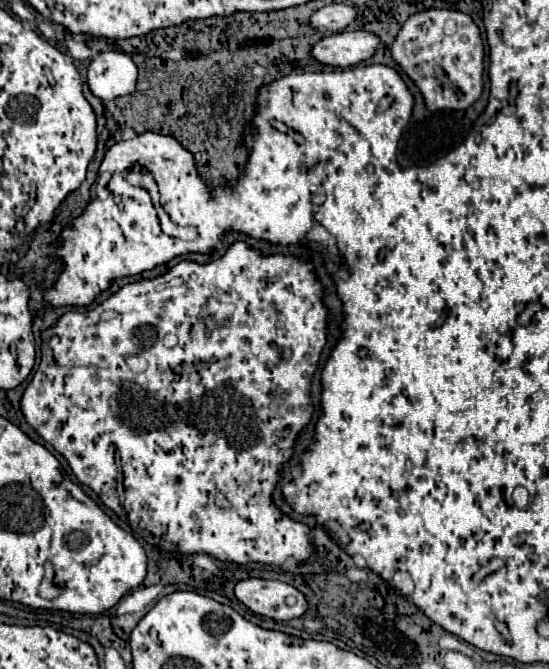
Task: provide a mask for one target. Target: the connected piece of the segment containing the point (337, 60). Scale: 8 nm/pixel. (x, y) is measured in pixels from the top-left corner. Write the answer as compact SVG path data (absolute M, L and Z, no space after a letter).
M367 30L339 32L315 44L313 56L321 64L347 68L347 66L357 66L369 60L375 54L377 46L379 46L377 34L369 34Z

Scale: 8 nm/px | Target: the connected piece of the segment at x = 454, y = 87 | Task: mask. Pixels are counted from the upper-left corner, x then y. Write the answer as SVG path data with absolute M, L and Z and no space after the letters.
M431 8L411 16L393 42L395 62L419 86L429 110L465 110L483 92L483 40L471 16Z

